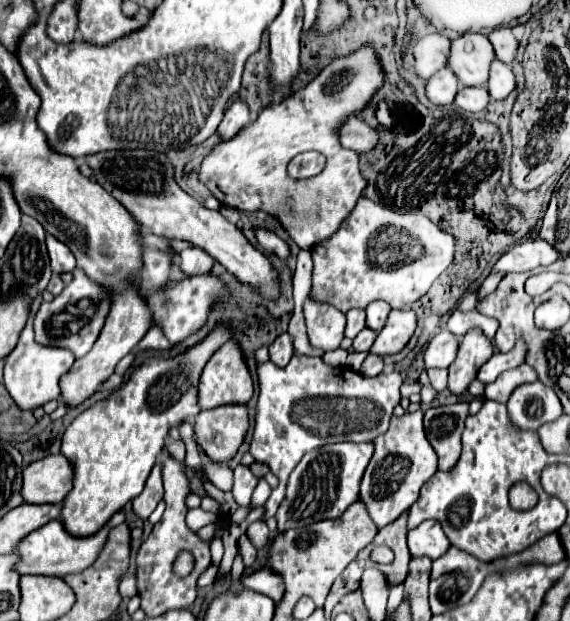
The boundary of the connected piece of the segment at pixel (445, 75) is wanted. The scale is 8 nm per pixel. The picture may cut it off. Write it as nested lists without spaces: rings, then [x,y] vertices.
[[[440,69],[426,83],[426,95],[436,105],[450,105],[458,93],[458,77],[450,69]]]

